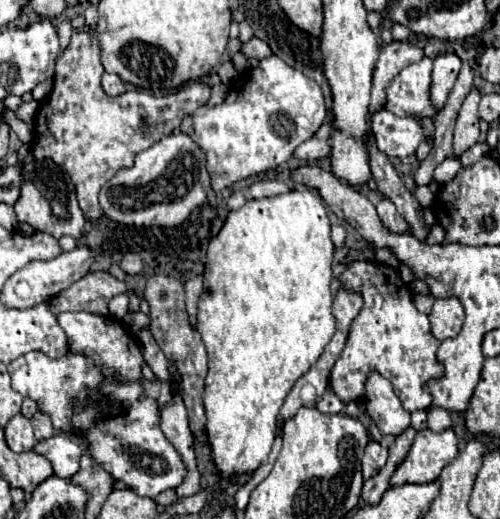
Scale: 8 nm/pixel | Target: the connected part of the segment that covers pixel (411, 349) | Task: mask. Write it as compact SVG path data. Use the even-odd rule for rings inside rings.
M353 262L343 274L341 284L349 290L361 290L365 306L357 320L351 324L351 332L337 364L331 370L331 388L343 404L363 400L367 390L365 382L371 372L379 372L393 384L397 398L409 412L427 410L433 396L427 392L429 380L443 378L443 364L437 360L439 340L429 330L427 314L421 314L413 304L413 290L407 286L399 272L381 262Z

